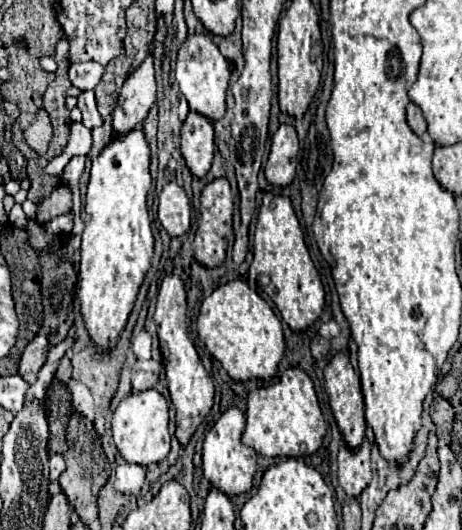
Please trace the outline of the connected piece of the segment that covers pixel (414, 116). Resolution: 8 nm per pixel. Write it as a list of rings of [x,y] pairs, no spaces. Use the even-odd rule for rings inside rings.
[[[413,102],[407,106],[407,122],[409,122],[411,130],[413,130],[417,136],[421,136],[421,134],[427,130],[427,122],[425,122],[425,118],[423,118],[423,112],[421,112],[421,108],[419,108],[417,104],[413,104]]]

